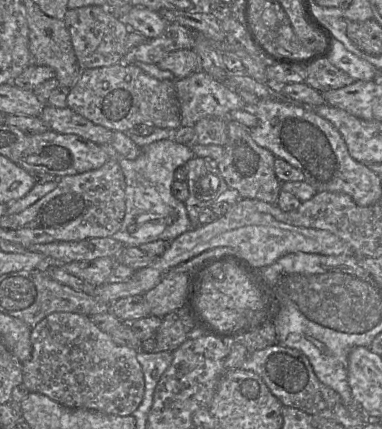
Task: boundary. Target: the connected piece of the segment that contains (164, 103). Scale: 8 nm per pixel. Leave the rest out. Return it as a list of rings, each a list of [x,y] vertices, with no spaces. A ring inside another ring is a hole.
[[[133,63],[82,70],[69,90],[67,107],[111,131],[126,132],[141,123],[168,130],[181,126],[174,81],[153,78]]]

